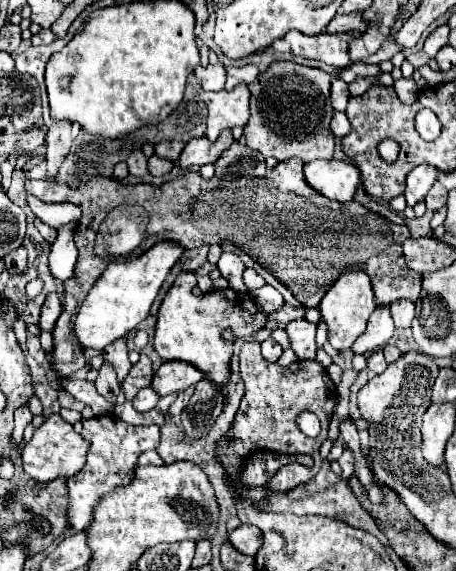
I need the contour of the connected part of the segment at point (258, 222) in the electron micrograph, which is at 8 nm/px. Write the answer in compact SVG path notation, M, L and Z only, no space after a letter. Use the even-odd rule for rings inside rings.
M287 159L269 169L265 177L251 177L237 181L221 181L217 177L203 179L199 173L187 173L183 177L163 183L161 187L143 183L123 185L117 179L93 177L87 185L81 185L81 189L69 189L67 185L59 185L55 181L27 179L25 181L27 193L33 193L43 203L71 201L79 205L83 211L79 225L73 233L75 245L79 249L75 275L63 283L65 285L63 313L53 329L55 351L51 369L59 377L67 377L83 369L88 363L83 355L83 347L73 333L73 315L77 313L89 289L93 287L93 281L97 281L97 277L105 269L105 265L101 265L101 259L95 257L93 253L93 241L103 217L117 205L141 205L151 215L145 239L137 249L137 253L143 253L151 245L165 239L179 241L185 249L201 245L219 245L219 241L223 241L243 249L253 261L263 265L277 279L281 279L281 249L289 249L289 245L293 245L293 249L297 249L297 245L317 245L317 237L321 237L321 225L329 225L329 233L337 233L337 241L341 241L341 237L381 237L385 245L377 249L377 293L373 289L377 306L390 305L403 297L415 301L421 291L421 275L405 265L401 243L393 239L391 229L393 225L381 215L377 215L377 221L373 221L373 217L365 217L365 213L333 213L333 217L325 217L325 209L361 209L361 203L329 201L321 193L313 191L305 181L303 165L305 163L301 159Z

